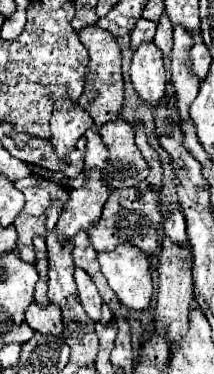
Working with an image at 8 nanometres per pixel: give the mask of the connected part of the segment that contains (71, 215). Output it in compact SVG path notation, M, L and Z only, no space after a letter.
M94 170L92 174L88 174L84 188L70 192L70 202L60 214L60 220L56 224L56 234L60 242L74 238L76 232L80 230L88 232L92 224L100 220L106 198L108 198L108 188L104 186L100 172Z

